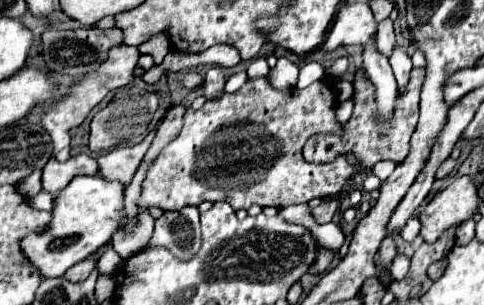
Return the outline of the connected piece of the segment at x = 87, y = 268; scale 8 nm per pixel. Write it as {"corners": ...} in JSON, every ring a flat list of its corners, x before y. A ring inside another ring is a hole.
{"corners":[[91,255,87,261,81,261,79,265,73,265,67,273,65,273,65,277,69,279,69,281,83,281,85,277,87,277,87,273,91,273,91,269,95,267,95,255]]}

